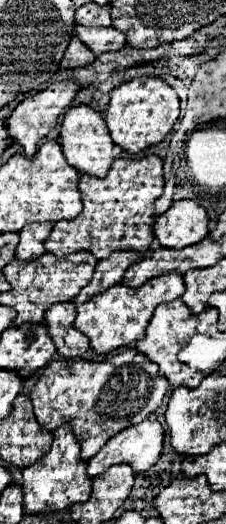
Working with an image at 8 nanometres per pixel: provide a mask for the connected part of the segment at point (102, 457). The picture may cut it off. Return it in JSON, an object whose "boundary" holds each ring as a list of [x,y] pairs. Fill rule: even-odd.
{"boundary":[[[143,420],[115,434],[89,462],[87,476],[95,478],[115,464],[129,464],[135,474],[151,468],[163,448],[163,428],[157,420]]]}

